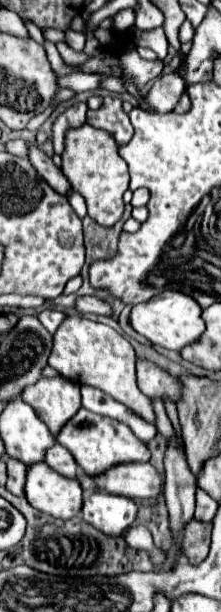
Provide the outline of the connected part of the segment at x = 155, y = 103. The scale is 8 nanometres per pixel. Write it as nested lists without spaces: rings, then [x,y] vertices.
[[[168,73],[160,79],[156,79],[150,93],[144,97],[148,105],[152,105],[158,113],[168,113],[176,107],[178,99],[184,93],[184,83],[178,79],[178,75]]]

